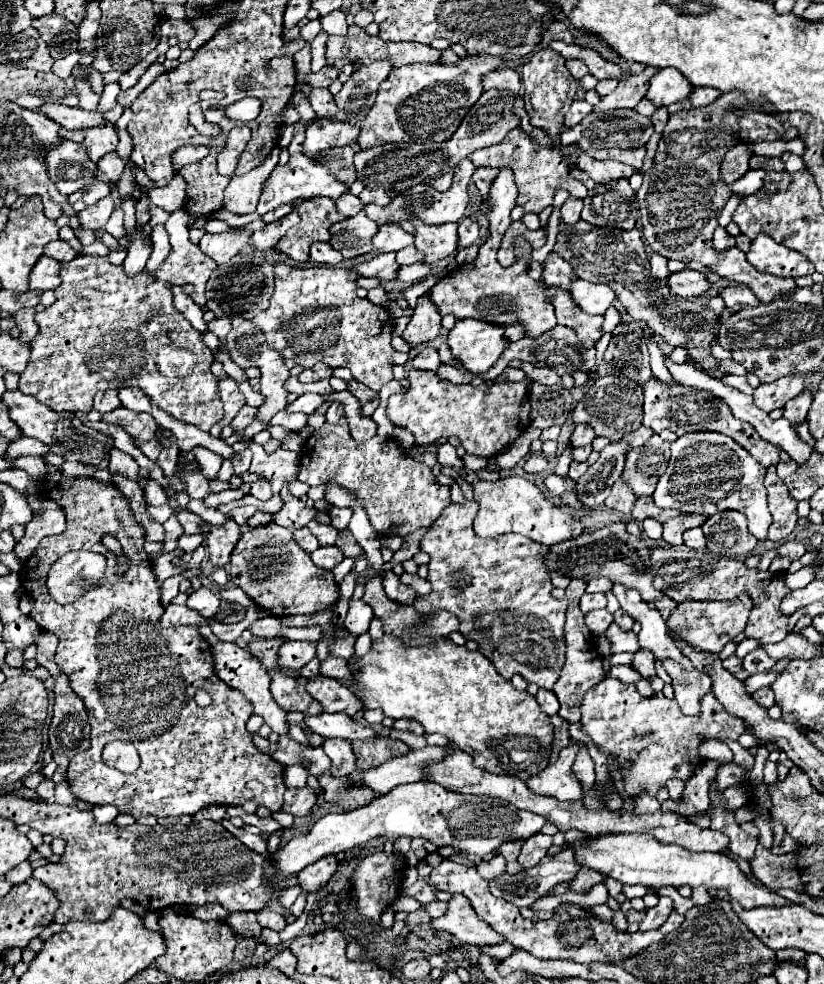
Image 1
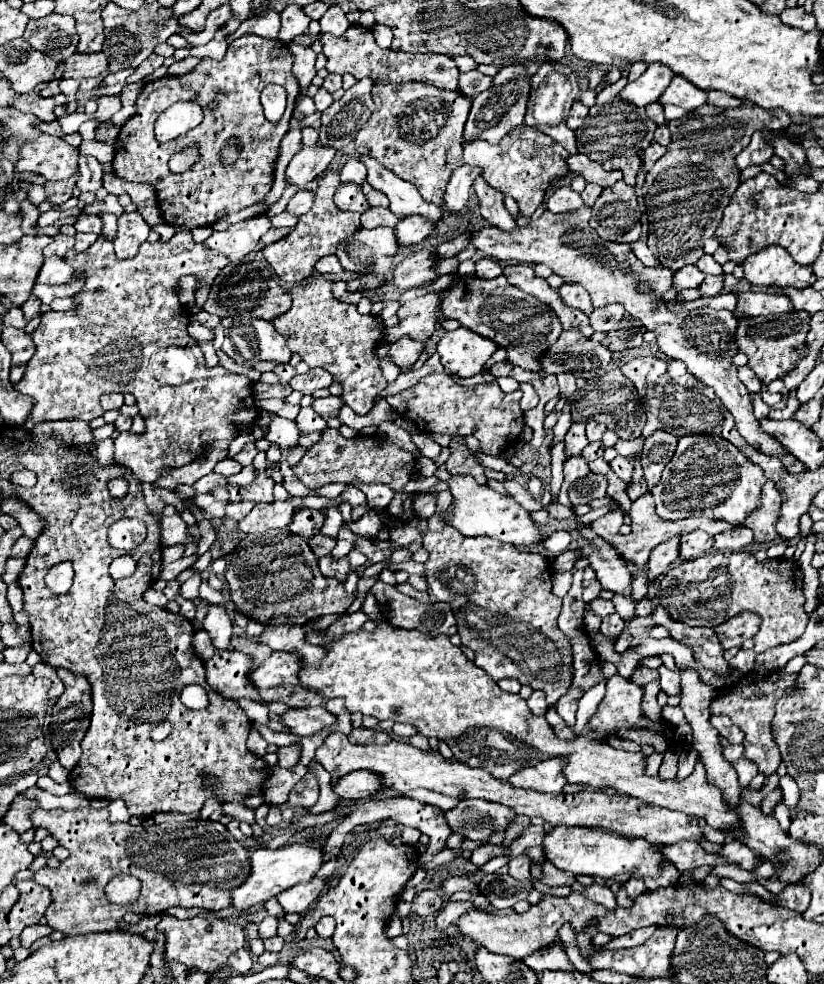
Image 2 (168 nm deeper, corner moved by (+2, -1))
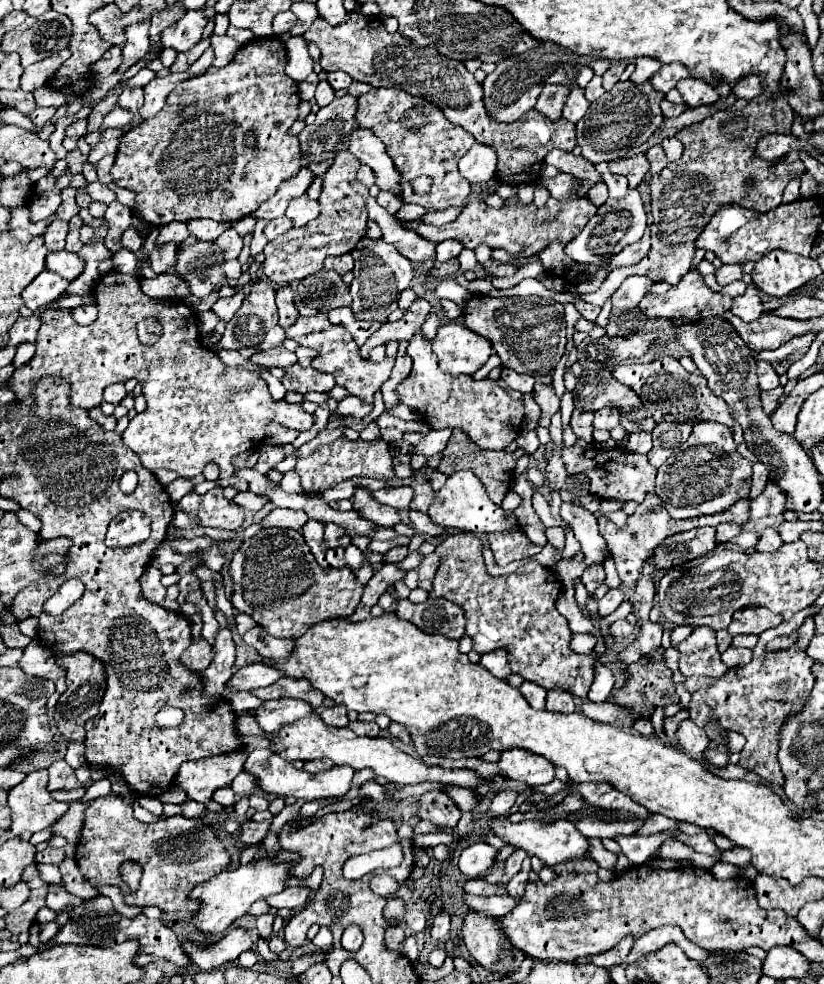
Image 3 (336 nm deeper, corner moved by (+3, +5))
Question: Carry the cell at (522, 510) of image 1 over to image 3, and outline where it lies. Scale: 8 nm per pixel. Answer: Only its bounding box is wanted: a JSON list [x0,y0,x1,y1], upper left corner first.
[427,471,517,533]

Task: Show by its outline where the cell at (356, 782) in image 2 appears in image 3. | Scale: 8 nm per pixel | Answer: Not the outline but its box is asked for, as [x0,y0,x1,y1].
[245,749,353,801]

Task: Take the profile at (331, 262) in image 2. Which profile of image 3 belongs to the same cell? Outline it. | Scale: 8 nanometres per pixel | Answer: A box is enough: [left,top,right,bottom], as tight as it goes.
[325,253,353,275]

